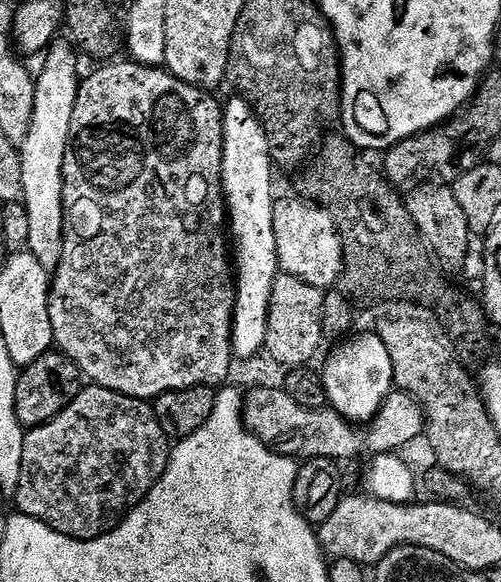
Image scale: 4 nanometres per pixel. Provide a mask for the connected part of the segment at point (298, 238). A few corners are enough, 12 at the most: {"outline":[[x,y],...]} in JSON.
{"outline":[[276,200],[280,270],[331,291],[343,244],[313,201]]}

